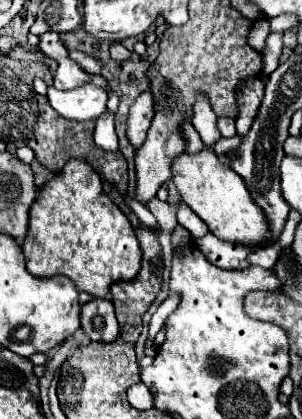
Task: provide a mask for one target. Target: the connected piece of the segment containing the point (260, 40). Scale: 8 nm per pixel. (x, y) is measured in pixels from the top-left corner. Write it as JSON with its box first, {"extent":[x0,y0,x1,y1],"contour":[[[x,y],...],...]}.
{"extent":[250,17,270,51],"contour":[[[260,17],[252,31],[250,31],[250,45],[256,49],[256,51],[262,51],[266,47],[266,37],[270,35],[270,19],[268,17]]]}

